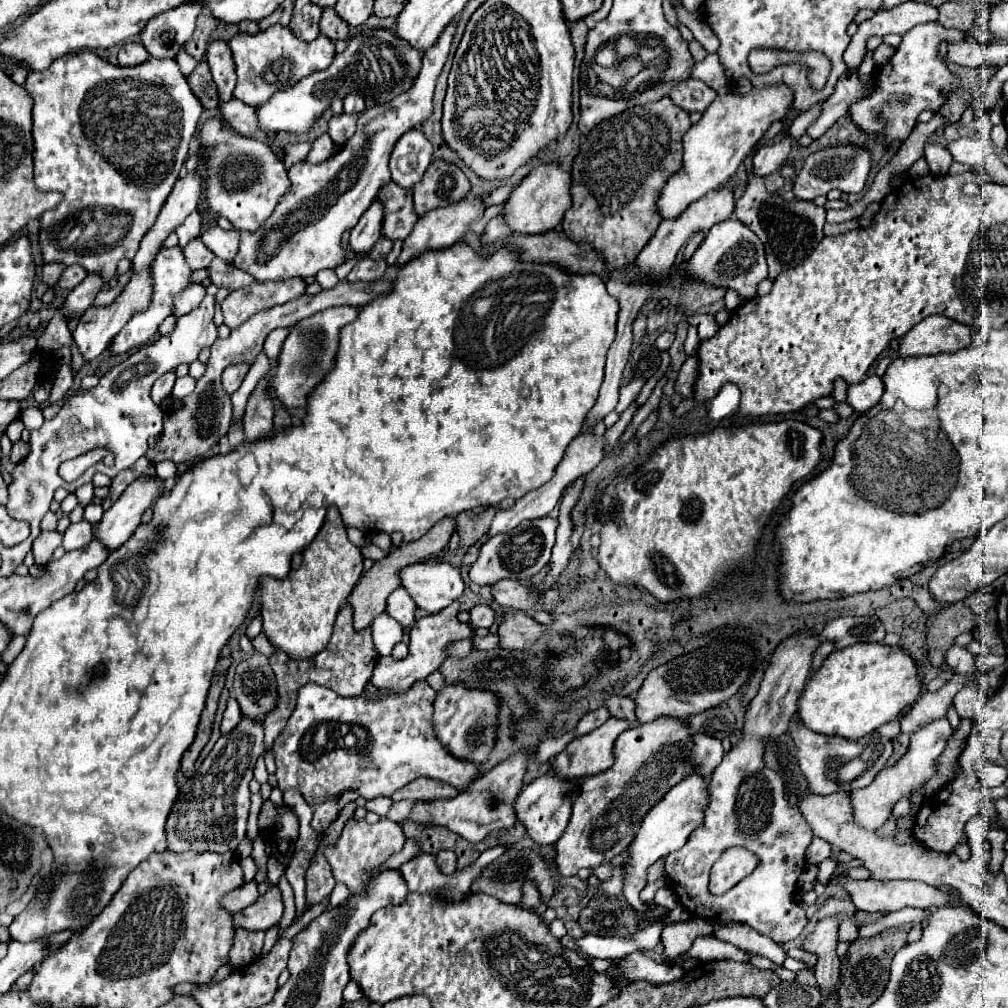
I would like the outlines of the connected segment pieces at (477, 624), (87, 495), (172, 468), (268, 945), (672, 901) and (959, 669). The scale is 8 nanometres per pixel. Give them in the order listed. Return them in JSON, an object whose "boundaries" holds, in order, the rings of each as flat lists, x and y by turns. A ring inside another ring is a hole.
{"boundaries":[[[477,604,469,610,469,626,473,630,477,628,491,628,493,624,493,610,485,604]],[[83,484,83,486,79,486,79,488,75,490,75,496,79,498,79,504,81,504,81,506,91,504,93,498,95,498,95,494,93,494,93,484]],[[165,460,154,464,156,475,162,480,174,479,178,474,177,464,170,460]],[[273,926,265,932,264,945,263,945,263,950,261,952,262,955,268,954,271,948,274,946,274,944,279,939,278,931,279,931,279,927]],[[661,886,657,892,655,892,655,898,653,898,657,904,661,904,663,908,667,910,673,910,679,902,675,898,675,892,669,888,669,886]],[[953,646,947,654,945,654,945,662,947,666,961,676,973,676,975,674,975,658,969,650]]]}

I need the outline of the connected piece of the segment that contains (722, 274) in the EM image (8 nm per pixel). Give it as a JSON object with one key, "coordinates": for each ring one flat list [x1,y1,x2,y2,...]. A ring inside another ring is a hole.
{"coordinates":[[729,218,725,222,719,222,707,232,701,246,695,250,691,260,687,260,685,272,707,284,733,288,737,294,753,298,757,294,757,284,763,278,767,278,767,262,765,262,763,244,755,236,755,232,743,226,743,222]]}

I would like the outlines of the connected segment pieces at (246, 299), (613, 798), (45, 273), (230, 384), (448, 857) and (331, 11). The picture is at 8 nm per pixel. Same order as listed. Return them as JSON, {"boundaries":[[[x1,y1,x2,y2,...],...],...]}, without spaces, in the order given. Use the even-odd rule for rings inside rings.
{"boundaries":[[[287,278,287,280,269,280,269,282,253,282,251,286,233,290,223,302,223,318,229,328,241,326,255,312,273,308,277,304,285,304,293,298,305,294,303,278]],[[659,716,653,722,625,730,615,742,613,766,595,776,587,776,581,784,583,792,581,792,579,800,573,804,569,826,553,846,555,848,555,864,559,868,557,872,563,876,573,876,581,868,595,868,599,864,609,862,623,850,627,850,631,846,635,834,639,832,645,814,651,810,651,806,655,806,659,802,659,798,663,798,665,792,669,792,677,782,681,782,683,778,687,778,689,774,693,774,697,770,689,756,691,750,693,750,693,734,691,734,689,722,685,718]],[[61,262,45,264,45,266,42,266,41,278,43,278,43,282,45,282,47,286,53,288,53,286,57,286,63,270,65,270,65,264,61,264]],[[233,364,233,366,227,366,225,372,223,372,223,376,221,376,223,390,227,394,233,394,241,386,247,370,249,370,249,364]],[[443,850,437,854,437,866,443,874,453,874,457,870,457,856,449,850]],[[325,8,323,10,319,28,321,28,321,34,327,34,331,40,339,40,339,38,349,36,349,24,343,18,339,18,335,8]]]}

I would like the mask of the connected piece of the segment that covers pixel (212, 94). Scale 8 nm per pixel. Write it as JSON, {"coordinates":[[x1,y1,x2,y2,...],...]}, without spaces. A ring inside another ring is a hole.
{"coordinates":[[199,62,197,68,187,76,187,82,189,82,193,94,201,100,203,108,217,108,219,106,217,86,213,82,213,76,211,76,207,62]]}

